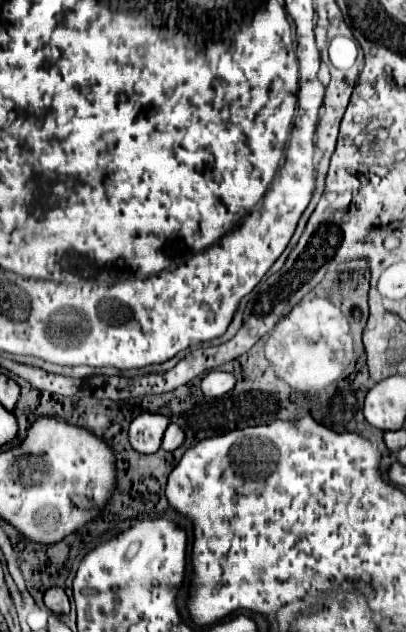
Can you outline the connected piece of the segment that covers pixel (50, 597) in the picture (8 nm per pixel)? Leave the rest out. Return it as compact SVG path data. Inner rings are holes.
M59 586L49 588L49 590L45 592L45 596L43 596L43 602L45 602L45 606L47 606L53 614L57 614L57 616L69 614L69 598L67 598L65 590L59 588Z

